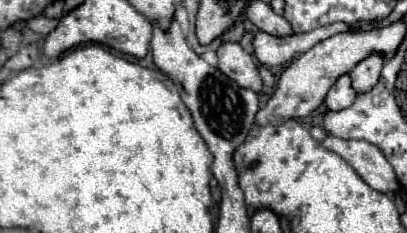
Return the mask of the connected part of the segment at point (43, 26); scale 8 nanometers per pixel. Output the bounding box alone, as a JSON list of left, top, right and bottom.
[28,16,58,36]

